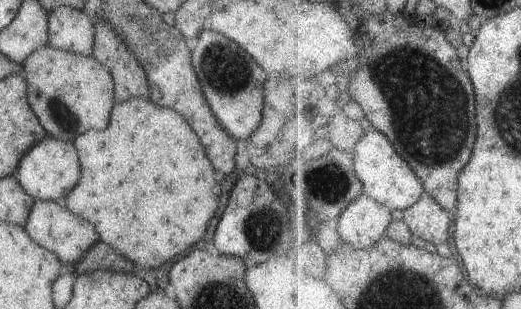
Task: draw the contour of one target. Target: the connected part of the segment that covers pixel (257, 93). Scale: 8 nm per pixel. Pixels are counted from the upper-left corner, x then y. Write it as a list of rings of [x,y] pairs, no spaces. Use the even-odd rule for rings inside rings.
[[[207,26],[198,33],[197,43],[190,51],[190,62],[215,119],[235,141],[246,140],[255,131],[262,116],[266,71],[249,59],[241,47]]]

